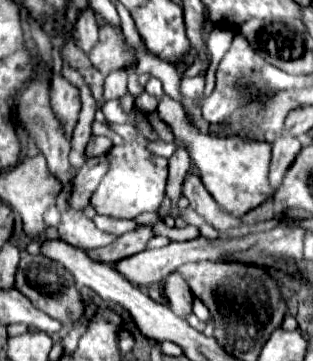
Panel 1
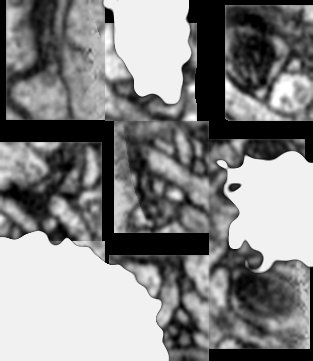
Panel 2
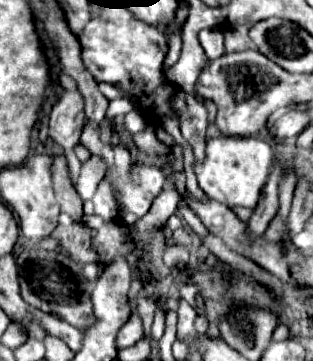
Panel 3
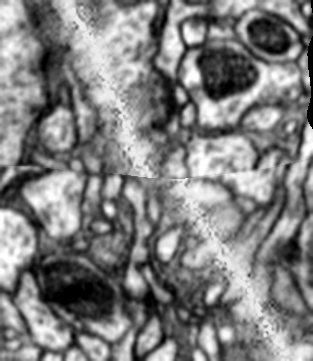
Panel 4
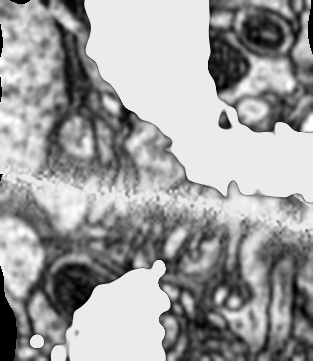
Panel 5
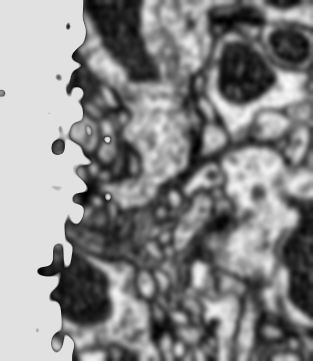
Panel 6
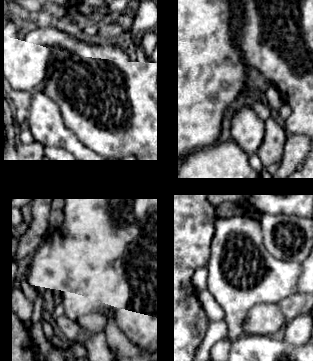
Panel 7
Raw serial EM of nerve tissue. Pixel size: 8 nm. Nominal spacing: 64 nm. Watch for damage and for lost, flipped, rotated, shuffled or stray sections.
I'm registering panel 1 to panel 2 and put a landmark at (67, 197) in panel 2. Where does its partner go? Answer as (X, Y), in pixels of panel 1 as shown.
(181, 83)

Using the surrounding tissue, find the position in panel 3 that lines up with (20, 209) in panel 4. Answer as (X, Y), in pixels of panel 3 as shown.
(0, 202)

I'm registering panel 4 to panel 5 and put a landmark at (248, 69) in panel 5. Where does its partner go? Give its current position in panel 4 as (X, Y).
(255, 75)

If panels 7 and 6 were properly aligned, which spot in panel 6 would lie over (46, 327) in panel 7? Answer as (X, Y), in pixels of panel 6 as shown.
(175, 306)

